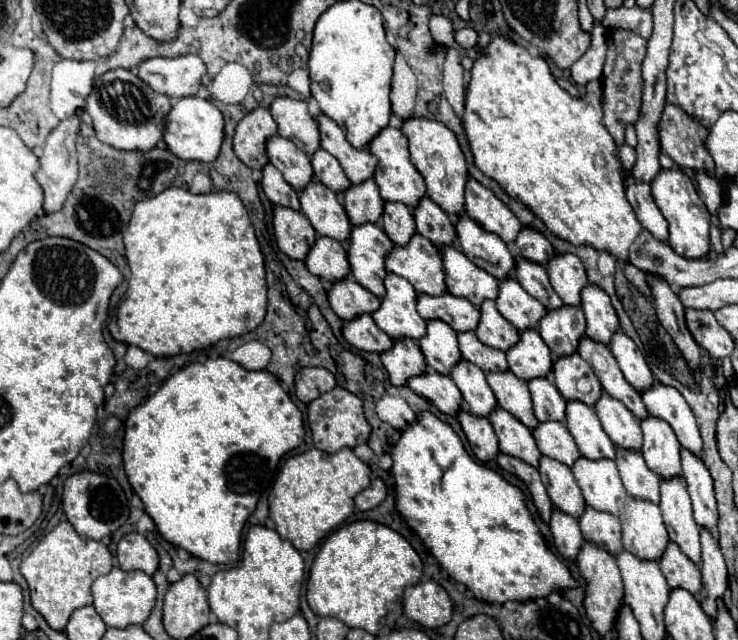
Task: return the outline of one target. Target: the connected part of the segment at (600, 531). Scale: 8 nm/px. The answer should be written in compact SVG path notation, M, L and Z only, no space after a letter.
M587 507L579 517L579 527L585 541L597 541L597 545L605 545L613 555L617 555L617 549L623 549L621 521L615 515Z

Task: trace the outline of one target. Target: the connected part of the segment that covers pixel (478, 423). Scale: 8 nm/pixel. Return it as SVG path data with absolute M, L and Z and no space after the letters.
M461 411L457 415L457 419L469 439L469 445L471 445L475 457L483 463L493 461L499 455L499 445L497 445L497 435L495 435L489 419L475 417L467 411Z

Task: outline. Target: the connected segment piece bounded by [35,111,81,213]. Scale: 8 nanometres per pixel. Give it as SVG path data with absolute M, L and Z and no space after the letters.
M79 111L69 115L67 119L63 119L47 137L45 145L43 145L43 157L41 157L41 169L35 173L37 183L43 189L45 201L43 201L43 211L45 213L53 213L59 211L65 203L65 197L69 195L69 191L73 189L75 181L77 181L77 153L75 153L75 139L79 133L79 125L81 125L81 117Z

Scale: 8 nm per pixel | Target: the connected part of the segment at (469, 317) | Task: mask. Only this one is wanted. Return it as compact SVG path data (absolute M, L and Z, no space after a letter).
M445 293L441 297L421 295L417 301L417 311L425 321L431 319L445 321L457 333L473 331L477 327L477 321L481 319L477 307L473 307L467 299L455 297L451 293Z

